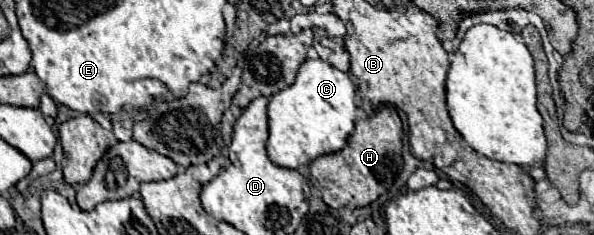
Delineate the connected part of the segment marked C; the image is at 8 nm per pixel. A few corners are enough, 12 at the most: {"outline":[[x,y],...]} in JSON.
{"outline":[[305,60],[269,98],[267,154],[299,168],[364,115],[349,74]]}

